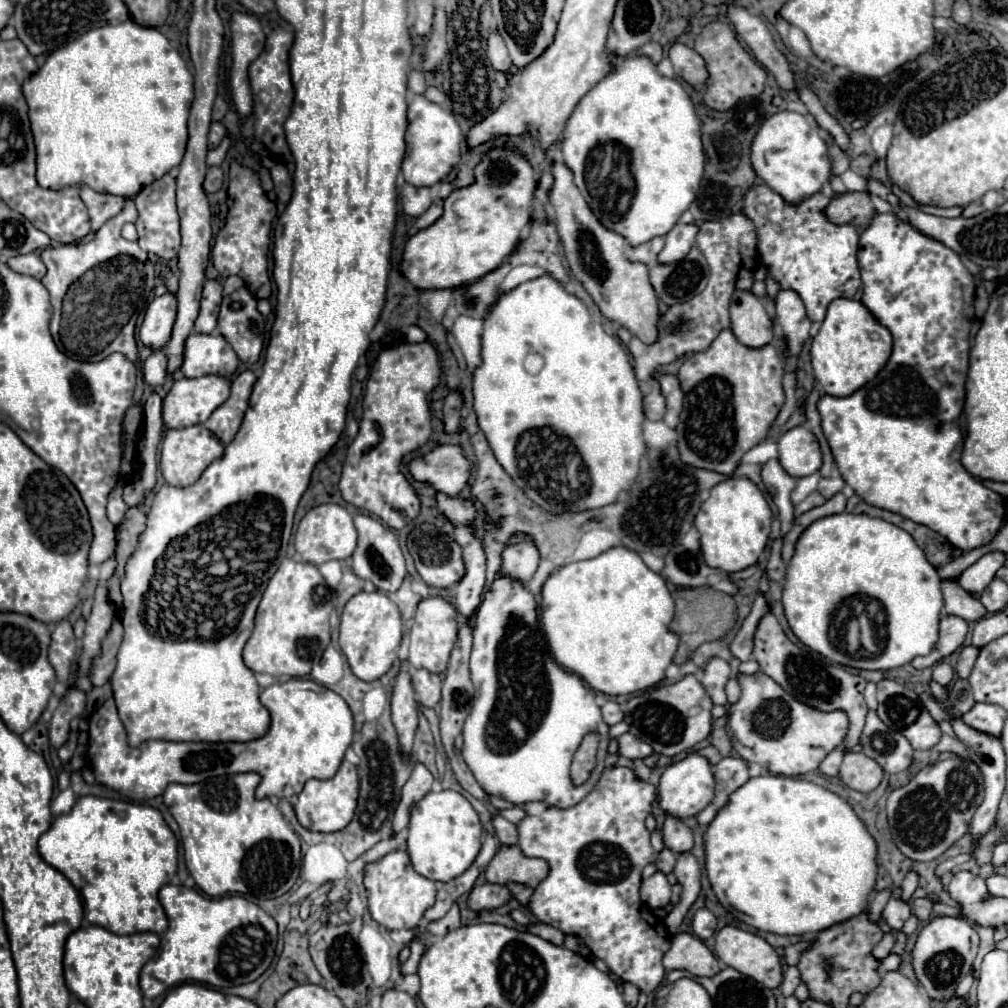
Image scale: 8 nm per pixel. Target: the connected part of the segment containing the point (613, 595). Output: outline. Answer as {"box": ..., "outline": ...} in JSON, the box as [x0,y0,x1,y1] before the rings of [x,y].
{"box":[540,546,680,696],"outline":[[[624,546],[610,548],[596,558],[558,568],[550,574],[542,588],[540,622],[556,662],[582,676],[590,688],[608,696],[642,692],[664,678],[680,644],[678,634],[668,630],[672,618],[674,600],[666,588],[666,580],[652,572],[636,552]]]}

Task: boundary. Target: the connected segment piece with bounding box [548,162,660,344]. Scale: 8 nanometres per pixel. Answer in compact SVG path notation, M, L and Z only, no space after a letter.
M554 162L552 166L554 186L548 194L548 208L552 210L552 218L556 222L560 240L564 244L564 252L570 264L572 274L584 284L586 292L594 298L602 316L628 328L642 342L654 342L658 336L656 322L660 316L658 298L648 282L648 266L634 264L626 260L624 248L626 238L604 228L598 218L588 208L580 190L572 182L572 172L562 162Z

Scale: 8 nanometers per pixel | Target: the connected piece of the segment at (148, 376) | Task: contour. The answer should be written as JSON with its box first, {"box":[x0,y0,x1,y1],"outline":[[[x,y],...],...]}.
{"box":[144,350,168,386],"outline":[[[156,350],[148,356],[148,360],[144,362],[144,380],[150,386],[162,386],[166,382],[166,362],[168,358],[164,358],[164,350]]]}

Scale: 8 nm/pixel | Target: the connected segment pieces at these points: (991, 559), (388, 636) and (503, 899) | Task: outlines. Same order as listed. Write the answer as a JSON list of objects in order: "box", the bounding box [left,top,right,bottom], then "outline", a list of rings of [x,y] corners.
[{"box":[958,552,1006,594],"outline":[[[990,552],[990,554],[984,554],[976,564],[972,564],[970,568],[966,568],[962,572],[962,576],[958,578],[958,582],[962,584],[962,588],[970,594],[978,594],[982,592],[988,582],[994,580],[994,574],[1000,566],[1004,566],[1004,560],[1006,556],[1002,552]]]},{"box":[339,592,402,680],"outline":[[[358,592],[354,598],[348,600],[342,612],[339,626],[339,645],[352,672],[360,680],[378,680],[384,676],[396,660],[396,648],[402,638],[402,618],[398,606],[384,596],[384,592]]]},{"box":[466,884,512,912],"outline":[[[482,884],[482,886],[474,886],[470,896],[468,896],[468,902],[466,906],[474,912],[480,912],[480,910],[494,910],[494,908],[500,908],[504,906],[508,900],[512,898],[510,890],[502,884]]]}]

